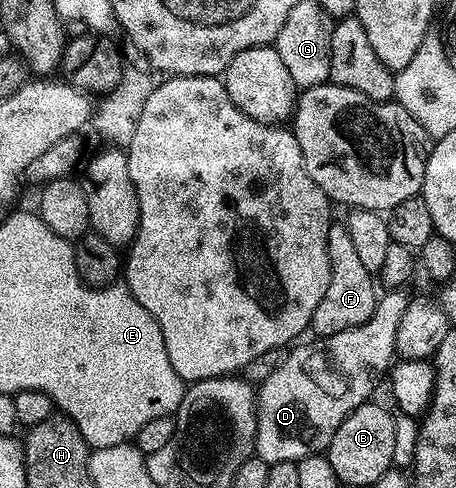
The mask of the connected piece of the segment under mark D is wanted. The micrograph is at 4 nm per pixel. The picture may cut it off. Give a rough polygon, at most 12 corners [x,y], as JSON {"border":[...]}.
{"border":[[410,299],[300,342],[256,396],[269,466],[323,453],[393,367]]}

